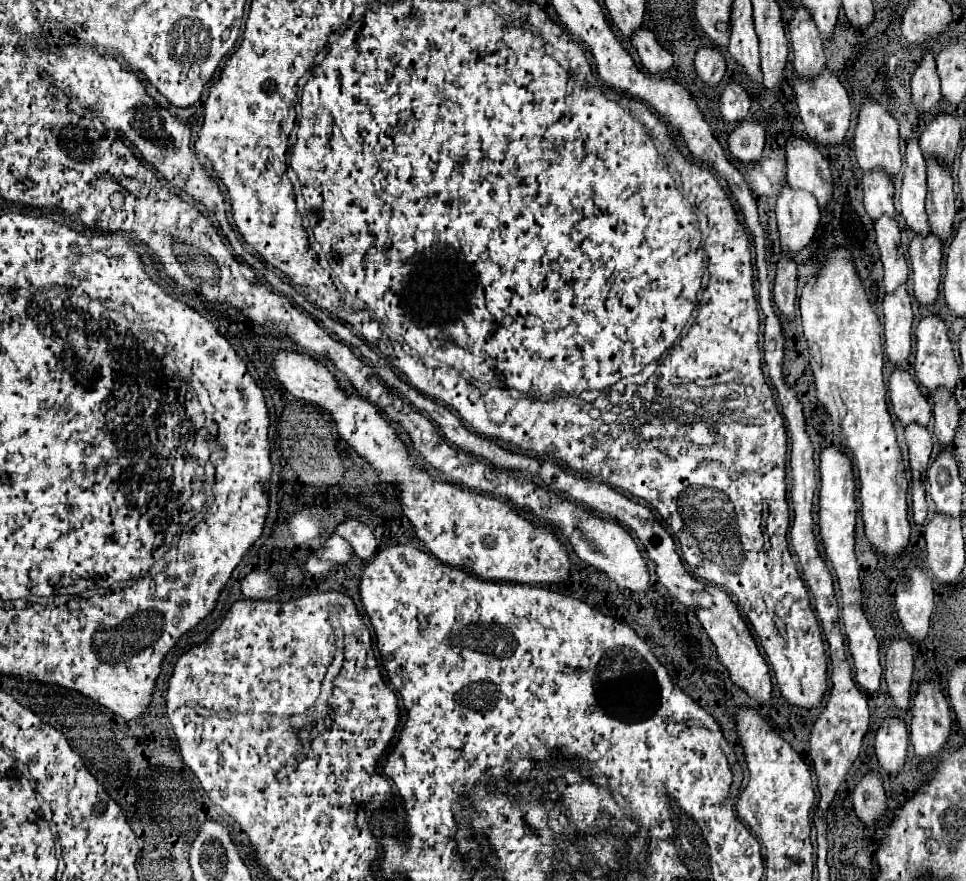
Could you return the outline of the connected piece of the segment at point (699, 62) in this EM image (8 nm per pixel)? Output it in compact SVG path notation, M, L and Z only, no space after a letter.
M702 47L696 53L696 73L700 75L700 79L710 85L716 87L726 71L726 63L720 55L720 51L714 51L714 47Z

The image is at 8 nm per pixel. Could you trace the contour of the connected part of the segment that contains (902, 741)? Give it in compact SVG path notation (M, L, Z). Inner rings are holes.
M888 719L876 735L876 757L880 769L888 777L896 777L906 763L908 753L908 729L904 719Z

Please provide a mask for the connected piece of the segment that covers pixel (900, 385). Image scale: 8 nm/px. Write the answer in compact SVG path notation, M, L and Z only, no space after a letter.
M896 369L890 377L890 401L892 401L892 411L900 419L900 423L906 427L910 423L918 423L926 427L932 417L932 407L918 389L918 385L912 381L908 371Z

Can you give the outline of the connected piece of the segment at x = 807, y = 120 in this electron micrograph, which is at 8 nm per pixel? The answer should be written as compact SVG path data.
M826 71L824 75L820 75L816 83L812 83L812 87L808 87L808 83L800 83L800 79L796 77L792 87L796 91L798 109L800 109L800 117L806 127L808 139L820 145L840 145L846 139L846 131L850 125L850 99L846 89L840 85L840 81Z

